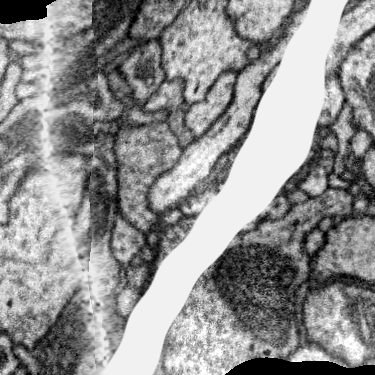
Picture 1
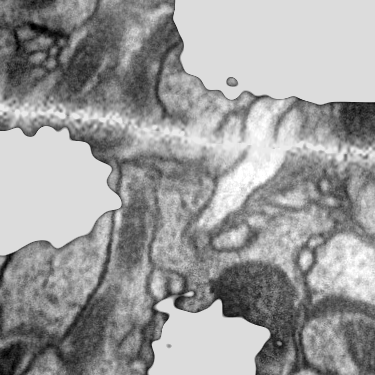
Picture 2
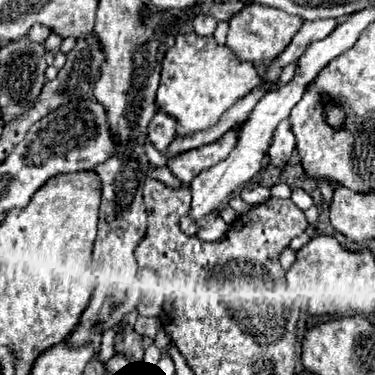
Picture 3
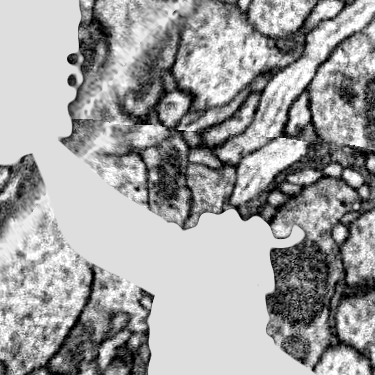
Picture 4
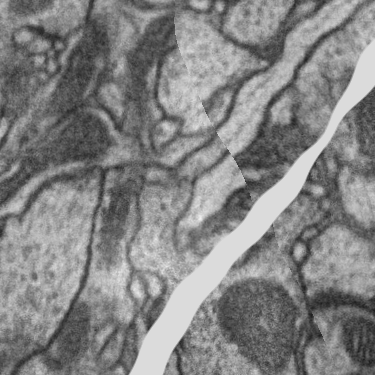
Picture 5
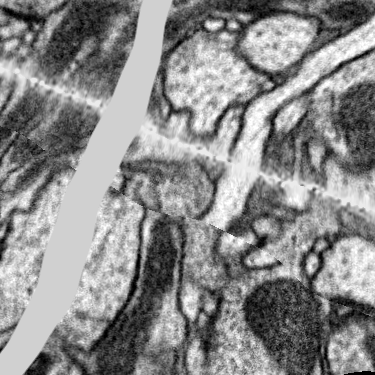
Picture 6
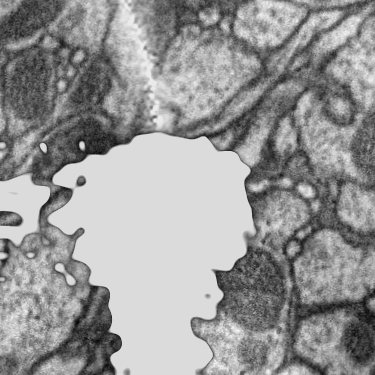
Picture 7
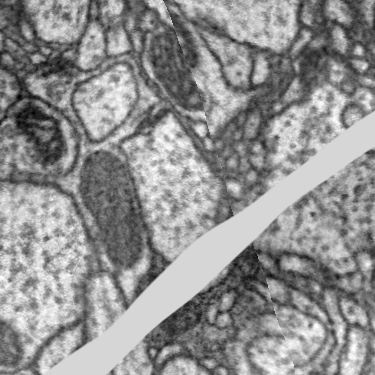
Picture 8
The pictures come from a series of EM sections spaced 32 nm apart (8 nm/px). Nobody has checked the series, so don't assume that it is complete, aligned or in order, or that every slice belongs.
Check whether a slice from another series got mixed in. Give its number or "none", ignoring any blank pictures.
8

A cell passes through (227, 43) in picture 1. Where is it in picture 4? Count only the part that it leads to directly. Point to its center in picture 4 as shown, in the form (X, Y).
(220, 54)

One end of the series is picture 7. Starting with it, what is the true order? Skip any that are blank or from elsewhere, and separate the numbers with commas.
7, 3, 4, 5, 2, 6, 1

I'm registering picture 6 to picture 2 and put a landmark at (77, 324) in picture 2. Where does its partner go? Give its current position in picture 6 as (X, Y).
(105, 340)

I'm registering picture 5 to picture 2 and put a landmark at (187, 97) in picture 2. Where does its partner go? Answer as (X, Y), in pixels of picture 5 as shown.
(186, 99)

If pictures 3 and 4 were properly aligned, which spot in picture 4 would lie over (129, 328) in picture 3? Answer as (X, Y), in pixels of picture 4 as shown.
(125, 342)

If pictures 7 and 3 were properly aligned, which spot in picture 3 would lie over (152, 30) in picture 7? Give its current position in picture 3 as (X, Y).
(151, 39)

